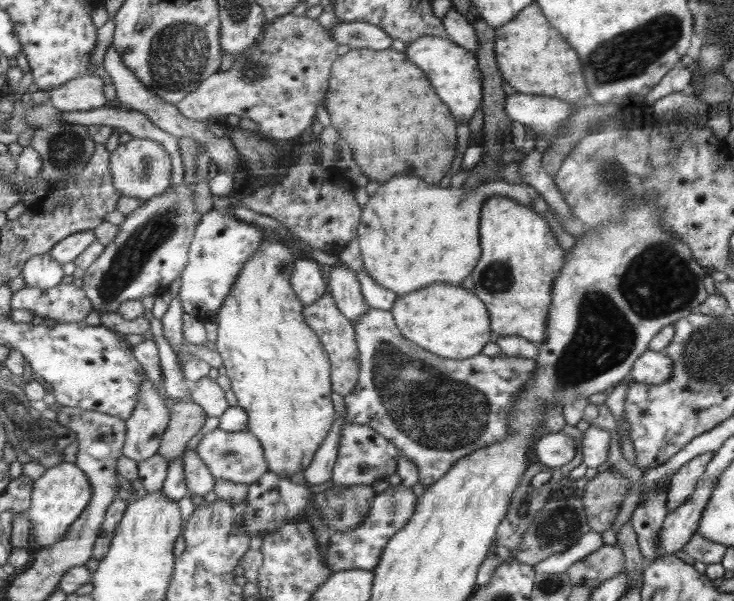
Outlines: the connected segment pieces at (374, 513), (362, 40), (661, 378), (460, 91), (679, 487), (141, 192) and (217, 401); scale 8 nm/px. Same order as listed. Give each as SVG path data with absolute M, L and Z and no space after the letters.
M402 484L396 487L389 486L386 491L376 493L376 498L372 500L372 506L370 506L370 512L360 526L347 532L332 533L327 551L327 560L332 571L358 568L373 570L392 536L399 532L409 521L410 516L415 513L416 503L416 495Z
M340 22L331 30L332 36L339 41L339 44L346 44L351 50L362 48L387 50L392 47L393 38L387 35L382 28L369 22Z
M644 351L631 370L630 379L648 385L666 384L672 378L671 358L664 351Z
M422 36L408 46L404 54L408 60L420 64L420 68L428 72L432 84L436 84L436 92L440 92L440 98L452 108L452 112L456 112L456 120L468 123L480 102L483 102L483 76L480 76L479 62L476 62L470 51L450 42L448 38Z
M716 450L696 455L671 476L670 485L668 485L668 497L666 497L668 513L674 512L678 506L682 506L684 501L688 500L688 496L694 492L700 477L704 474L706 465L714 457L714 453Z
M133 137L131 141L120 144L113 152L112 166L114 186L126 196L150 200L168 190L172 162L166 146L160 141Z
M208 376L194 383L191 391L191 401L204 408L207 418L220 418L229 407L221 387Z

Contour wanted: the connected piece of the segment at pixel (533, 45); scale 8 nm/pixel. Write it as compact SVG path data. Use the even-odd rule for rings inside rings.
M538 3L523 8L511 22L495 28L495 59L503 80L518 93L546 95L570 101L581 108L590 102L591 90L582 78L582 66L568 42L550 26Z

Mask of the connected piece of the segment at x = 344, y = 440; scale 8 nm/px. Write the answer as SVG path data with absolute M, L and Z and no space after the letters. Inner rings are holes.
M347 421L340 432L340 444L338 444L337 457L329 485L335 488L371 486L376 480L387 478L388 474L393 472L399 456L399 448L387 437L382 436L371 427L351 424Z

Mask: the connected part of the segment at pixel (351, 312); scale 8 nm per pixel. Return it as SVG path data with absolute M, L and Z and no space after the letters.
M342 262L332 267L329 294L335 298L335 304L343 316L355 323L371 309L371 306L362 296L361 287L353 271L341 264Z

